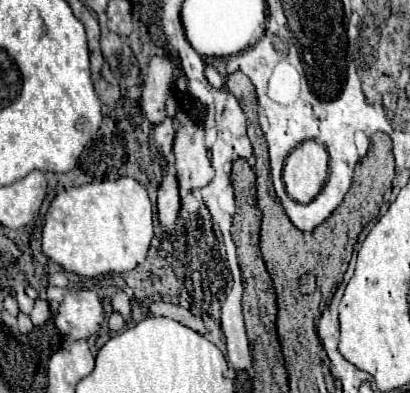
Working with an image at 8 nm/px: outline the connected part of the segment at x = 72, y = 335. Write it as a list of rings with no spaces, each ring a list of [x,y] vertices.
[[[91,289],[69,291],[59,305],[55,327],[65,341],[79,341],[99,333],[103,323],[101,297]]]

